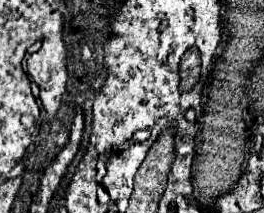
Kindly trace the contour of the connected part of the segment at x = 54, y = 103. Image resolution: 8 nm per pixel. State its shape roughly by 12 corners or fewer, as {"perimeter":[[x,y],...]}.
{"perimeter":[[45,37],[27,57],[27,75],[39,85],[47,119],[65,93],[63,39]]}

